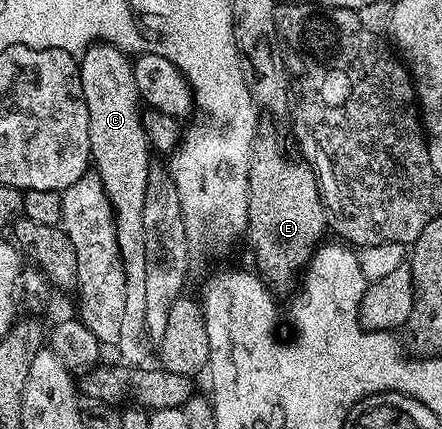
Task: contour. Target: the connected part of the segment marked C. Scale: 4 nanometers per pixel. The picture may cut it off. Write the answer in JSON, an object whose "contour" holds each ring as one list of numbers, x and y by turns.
{"contour":[[97,42,88,45,79,57,80,81,82,94,86,98,86,114,90,118,90,150,91,163,94,165,95,175,99,176,102,186,112,203,112,211,116,218,116,241,120,251,120,261,126,274,126,307,122,310,122,326,118,333,115,347,120,348,119,359,128,366,144,366,149,363,148,355,153,355,154,342,146,330,146,242,142,230,142,206,146,202,148,189,148,152,150,145,144,127,140,122,142,115,142,101,138,94,138,82,134,82,133,61,129,53,113,44]]}

